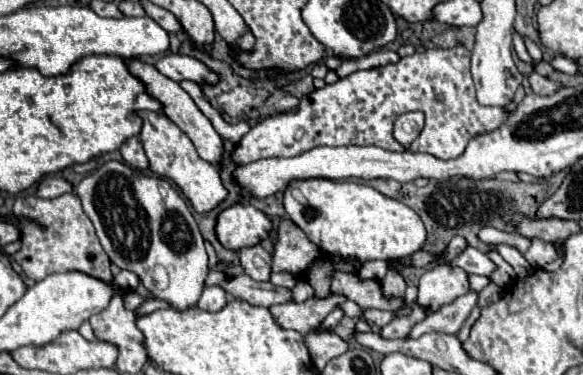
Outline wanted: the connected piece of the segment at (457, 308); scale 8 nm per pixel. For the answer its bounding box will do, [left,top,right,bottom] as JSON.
[409,292,479,336]

